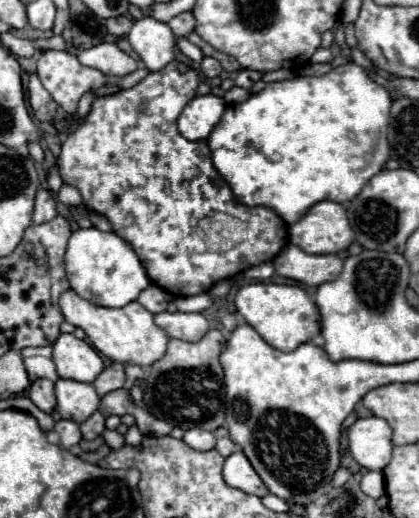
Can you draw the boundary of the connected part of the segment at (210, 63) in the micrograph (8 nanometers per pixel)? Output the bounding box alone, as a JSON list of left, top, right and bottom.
[200,58,222,78]

